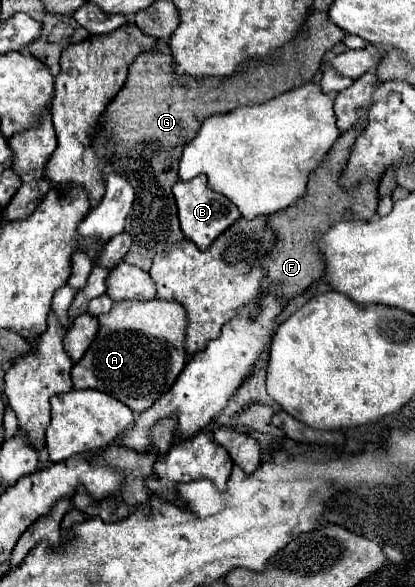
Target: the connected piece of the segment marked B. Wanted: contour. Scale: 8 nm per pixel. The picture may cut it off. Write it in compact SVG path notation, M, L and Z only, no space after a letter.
M204 174L188 180L188 182L182 182L178 180L174 186L172 186L172 192L174 192L174 198L176 198L176 204L178 204L178 218L180 218L180 226L182 226L182 232L186 238L190 238L200 250L204 250L206 246L210 246L214 242L214 238L218 238L236 218L240 218L240 212L238 208L234 208L234 204L208 188L208 178Z

